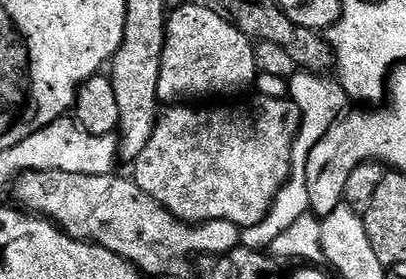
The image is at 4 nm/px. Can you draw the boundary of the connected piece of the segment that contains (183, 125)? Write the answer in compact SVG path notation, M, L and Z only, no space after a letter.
M255 97L248 107L219 105L171 105L160 114L153 137L133 164L133 178L153 201L185 223L229 221L240 229L263 222L277 193L291 178L291 158L299 126L303 123L297 105L290 97Z

